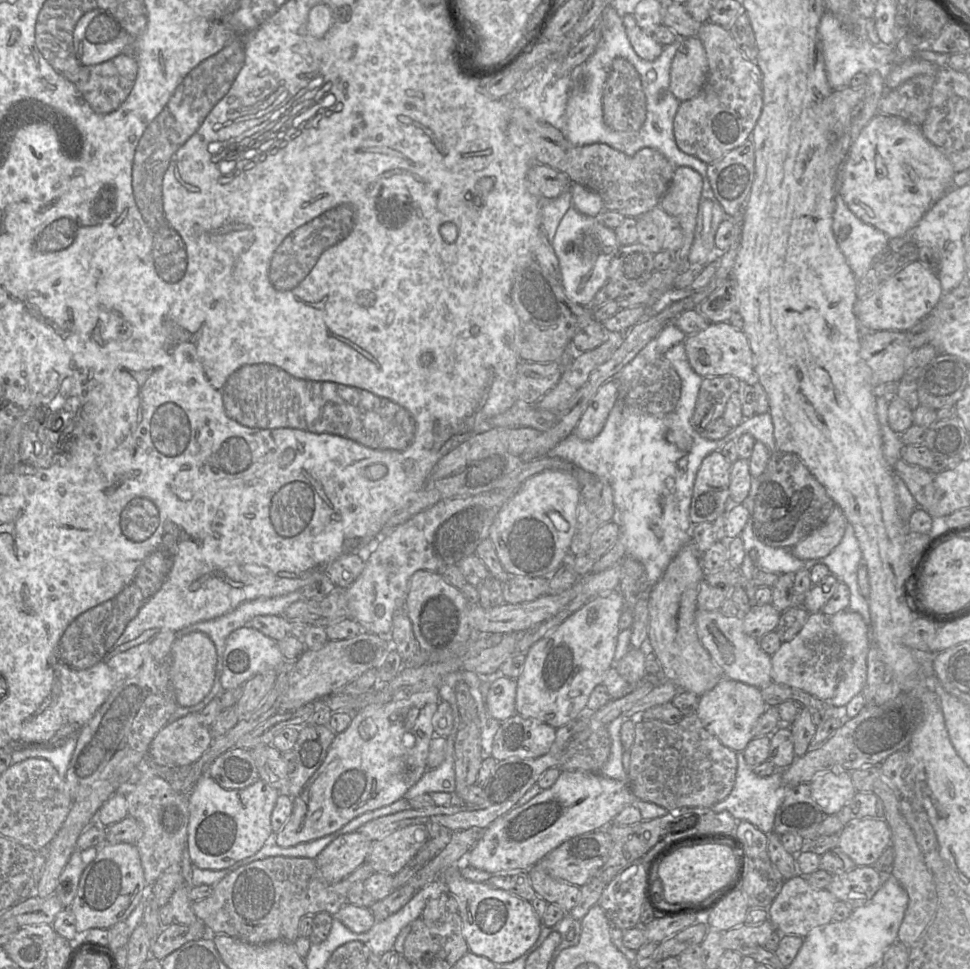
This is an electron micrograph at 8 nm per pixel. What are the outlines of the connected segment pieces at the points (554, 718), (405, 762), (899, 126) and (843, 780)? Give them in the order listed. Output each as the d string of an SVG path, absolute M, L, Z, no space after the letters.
M619 590L597 596L587 601L550 634L533 644L525 654L524 669L516 679L516 713L532 718L555 729L581 716L593 689L602 684L607 671L613 667L619 634L618 622L625 609L625 602Z
M431 687L430 689L414 693L407 698L392 700L384 704L367 705L354 712L350 725L343 732L335 735L335 738L333 739L321 766L308 780L300 794L293 798L292 813L282 829L274 835L274 842L280 847L292 847L300 843L310 842L312 840L322 838L326 835L338 831L345 824L361 814L376 810L383 806L390 805L395 801L404 798L405 793L413 785L415 785L423 776L423 774L428 770L427 758L429 753L429 745L431 739L435 736L434 728L432 725L432 718L437 710L439 703L439 689L437 687Z
M877 113L850 144L840 195L856 217L892 239L920 221L946 193L954 175L951 161L927 140L920 126Z
M828 771L810 783L811 796L822 813L836 815L857 793L850 772Z

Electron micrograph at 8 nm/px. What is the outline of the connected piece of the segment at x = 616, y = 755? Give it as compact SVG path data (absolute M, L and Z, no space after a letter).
M619 716L606 726L611 738L611 751L607 762L600 770L600 774L628 784L630 752L623 751L620 738L620 730L625 720L624 716Z

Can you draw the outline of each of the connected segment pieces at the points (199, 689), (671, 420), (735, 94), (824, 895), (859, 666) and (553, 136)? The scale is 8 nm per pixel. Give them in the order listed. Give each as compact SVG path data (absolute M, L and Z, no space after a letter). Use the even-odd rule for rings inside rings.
M202 632L178 633L171 649L171 682L179 706L194 706L208 695L214 683L216 664L216 648L206 634Z
M673 322L664 327L615 375L618 397L601 432L591 440L582 440L570 434L547 453L547 456L562 458L592 473L601 481L609 483L617 510L615 522L621 528L621 542L626 554L644 566L651 585L655 585L662 578L673 558L690 542L692 523L689 519L689 509L695 478L703 459L743 434L750 434L756 441L762 442L770 453L777 451L774 425L769 412L745 418L740 425L719 440L706 439L691 426L703 377L699 376L688 362L683 344L686 337L687 335ZM661 357L673 366L680 377L681 394L672 412L663 417L656 417L644 413L635 406L626 405L624 398L640 371ZM669 430L690 436L692 440L690 451L683 452L669 443L665 438Z
M710 21L697 33L707 61L707 80L697 96L680 102L673 131L678 148L709 165L750 139L763 106L762 73L737 48L728 28Z
M795 875L784 880L779 894L767 908L768 921L782 935L806 937L812 930L832 921L835 903L838 900L828 890L818 890L810 886L805 877Z
M849 609L842 610L829 617L830 625L841 643L841 678L833 697L828 702L836 708L845 708L849 701L861 694L867 678L867 654L869 651L869 627L862 616Z
M523 108L512 112L507 136L521 151L532 156L533 163L564 172L572 183L597 192L603 200L604 210L616 211L625 217L637 218L658 206L677 168L653 148L642 148L633 156L628 156L605 143L575 146L560 130L535 118Z

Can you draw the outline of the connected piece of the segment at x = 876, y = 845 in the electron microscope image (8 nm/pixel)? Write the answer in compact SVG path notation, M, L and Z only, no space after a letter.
M862 818L843 826L838 845L856 866L872 866L891 844L891 830L884 819Z

